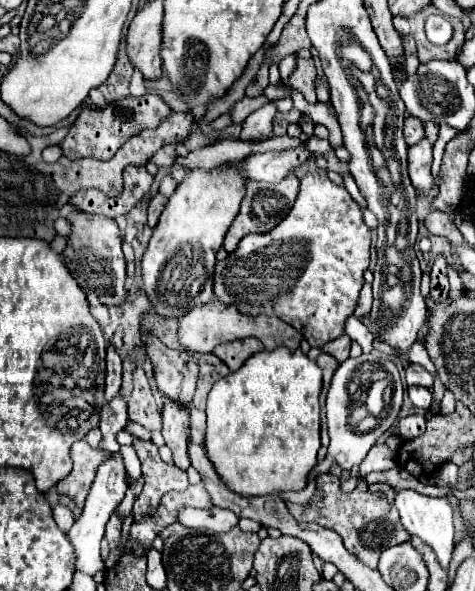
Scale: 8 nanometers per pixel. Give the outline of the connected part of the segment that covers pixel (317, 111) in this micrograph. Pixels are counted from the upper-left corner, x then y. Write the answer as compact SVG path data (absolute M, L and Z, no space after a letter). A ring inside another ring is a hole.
M280 83L280 85L282 85L284 89L288 89L294 107L296 107L302 115L308 115L314 123L322 123L322 125L328 127L328 131L330 131L330 139L328 139L328 141L332 143L332 147L342 145L342 131L340 131L340 125L338 125L338 119L336 119L336 113L334 113L334 109L332 109L332 105L328 105L328 103L308 105L306 99L304 99L304 95L302 95L300 91L296 91L292 85L288 85L288 83Z

